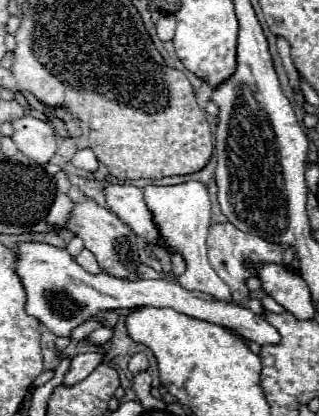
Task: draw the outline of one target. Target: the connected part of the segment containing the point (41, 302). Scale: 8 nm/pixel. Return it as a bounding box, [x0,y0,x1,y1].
[17,243,281,345]

